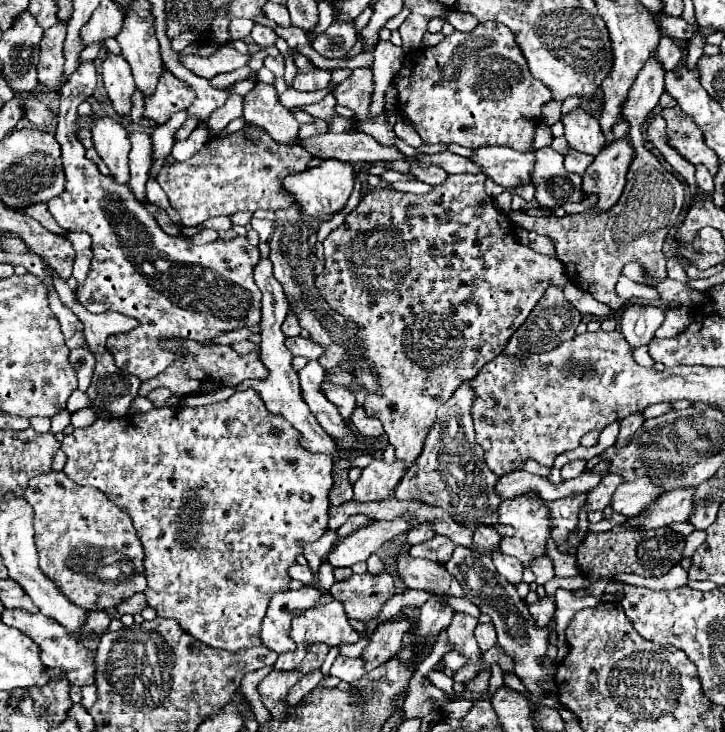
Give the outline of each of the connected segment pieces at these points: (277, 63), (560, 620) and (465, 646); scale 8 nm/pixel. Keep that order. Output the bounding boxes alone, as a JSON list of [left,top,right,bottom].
[[263,56,285,78],[556,588,600,647],[448,612,482,664]]

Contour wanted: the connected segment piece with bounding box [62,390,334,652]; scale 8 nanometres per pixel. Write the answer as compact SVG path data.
M244 390L244 392L236 392L234 396L230 396L228 400L224 402L218 402L218 404L208 404L208 406L198 406L198 408L184 408L184 406L172 406L172 408L152 408L150 412L146 414L134 414L134 416L124 416L124 418L114 418L114 420L96 420L92 426L88 428L76 428L70 436L64 436L62 440L62 450L64 454L68 456L66 460L66 466L64 466L64 474L76 482L78 486L94 486L98 488L102 494L106 494L106 498L110 498L110 502L114 502L116 506L120 506L122 510L126 510L134 522L134 528L136 528L136 534L144 546L144 574L146 574L146 580L148 580L148 588L144 590L144 596L146 596L146 602L150 608L156 610L156 616L160 618L172 618L180 624L180 628L184 632L188 632L190 636L194 636L196 640L212 646L212 648L222 648L222 650L242 650L242 648L250 648L250 646L260 646L260 638L258 638L258 630L260 630L260 624L262 624L262 618L266 614L266 606L270 602L270 598L276 594L276 592L284 592L288 588L288 582L290 582L290 576L288 576L288 568L296 562L296 556L302 554L302 546L300 544L306 544L306 542L316 542L326 530L328 530L328 498L326 494L330 492L330 486L332 486L332 466L334 466L334 460L326 454L310 454L308 450L302 448L300 444L300 434L298 430L294 430L284 418L278 418L278 416L272 416L272 414L266 414L266 406L262 402L262 398L258 398L256 390Z

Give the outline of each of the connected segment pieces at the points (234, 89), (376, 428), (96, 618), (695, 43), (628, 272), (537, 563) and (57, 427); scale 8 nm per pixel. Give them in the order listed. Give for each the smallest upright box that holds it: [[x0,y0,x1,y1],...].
[[227,80,256,96],[349,390,384,440],[82,610,112,636],[686,34,705,70],[622,262,644,282],[530,556,554,586],[52,410,70,432]]

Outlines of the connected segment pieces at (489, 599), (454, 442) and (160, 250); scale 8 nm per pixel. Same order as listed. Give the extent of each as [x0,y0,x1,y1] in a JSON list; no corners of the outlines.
[[446,546,552,710],[394,382,514,536],[48,62,262,380]]

